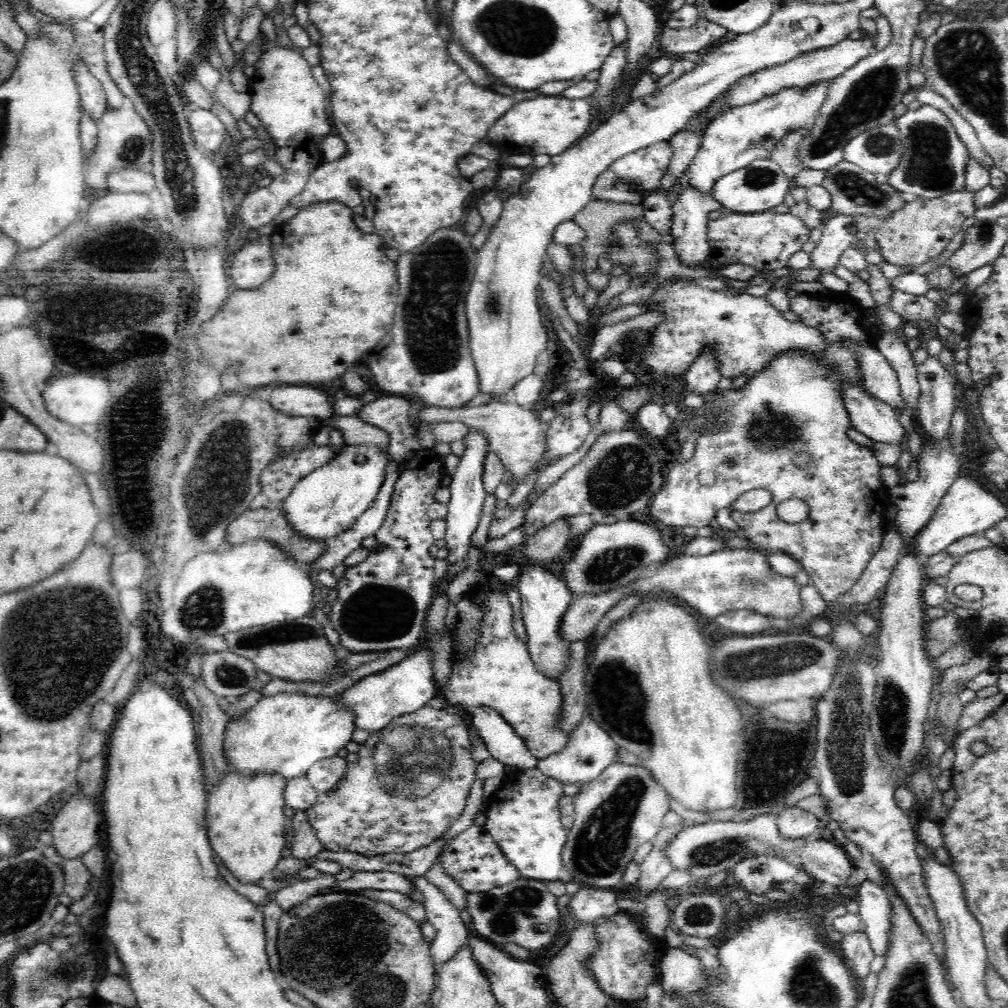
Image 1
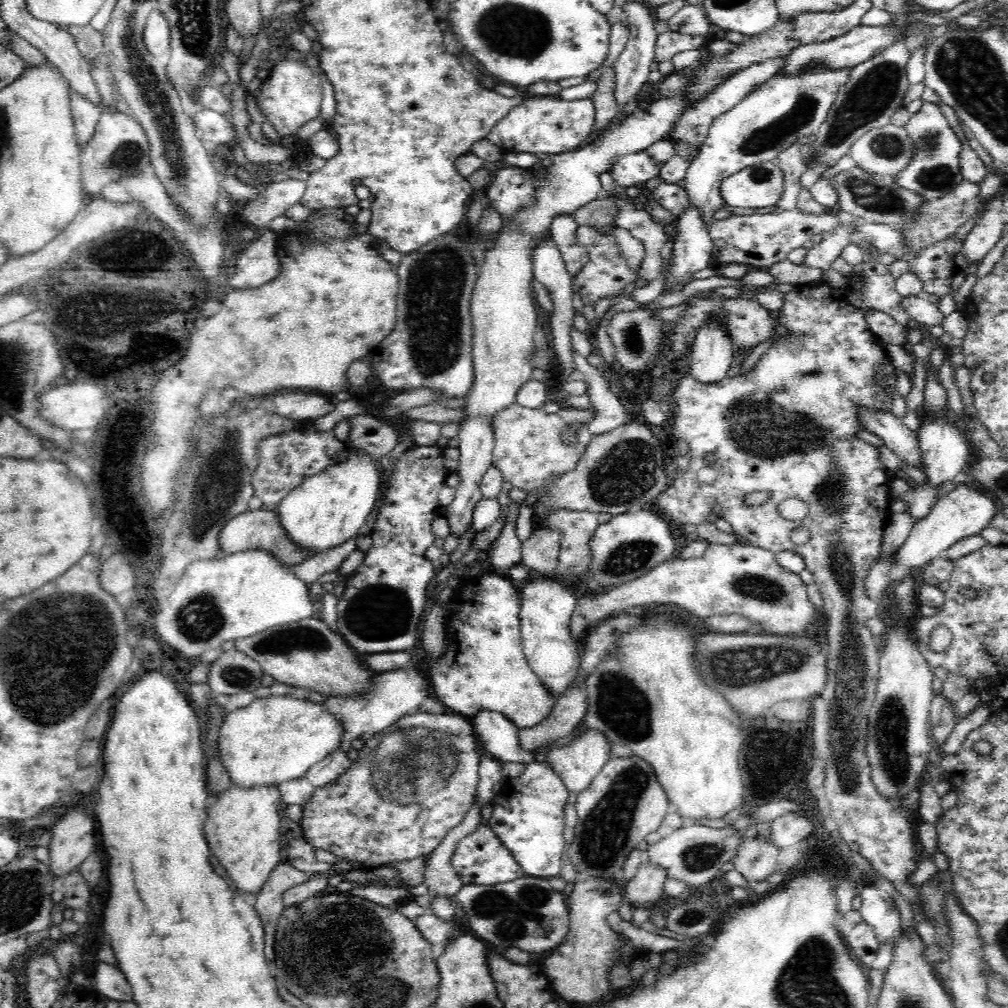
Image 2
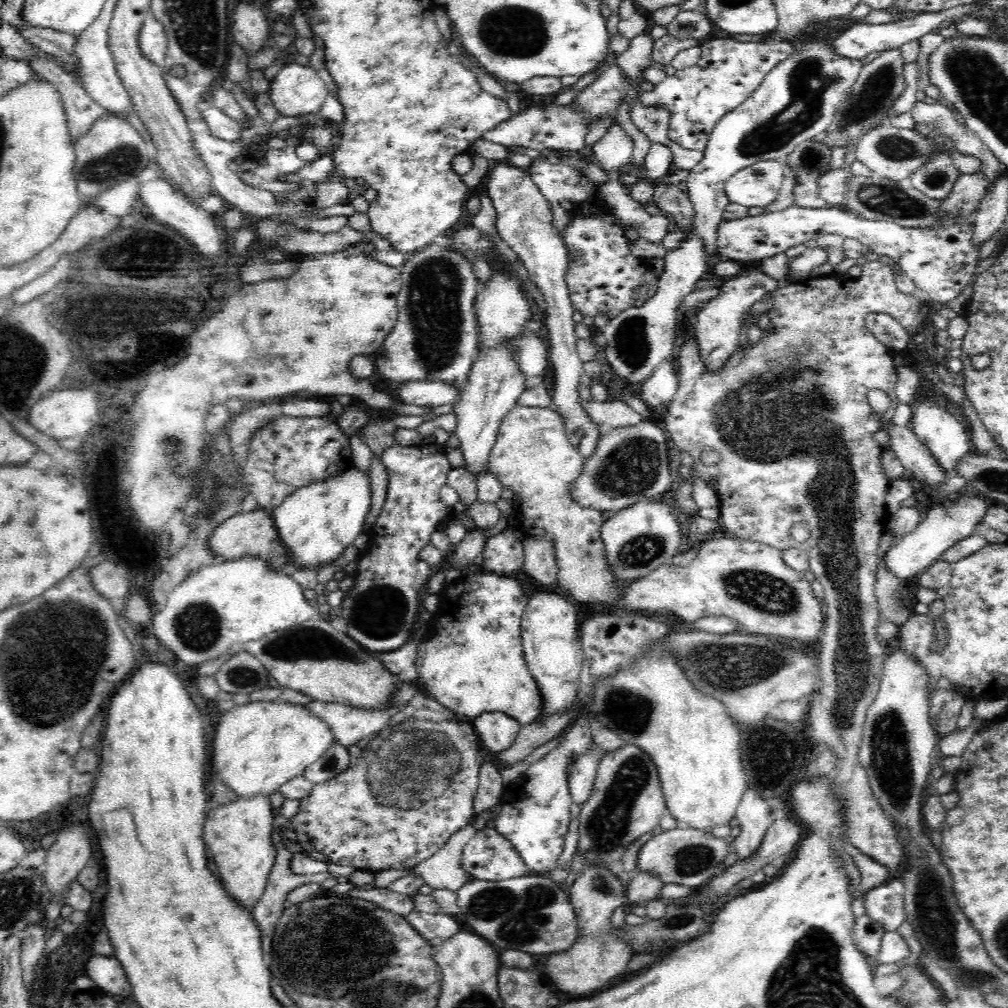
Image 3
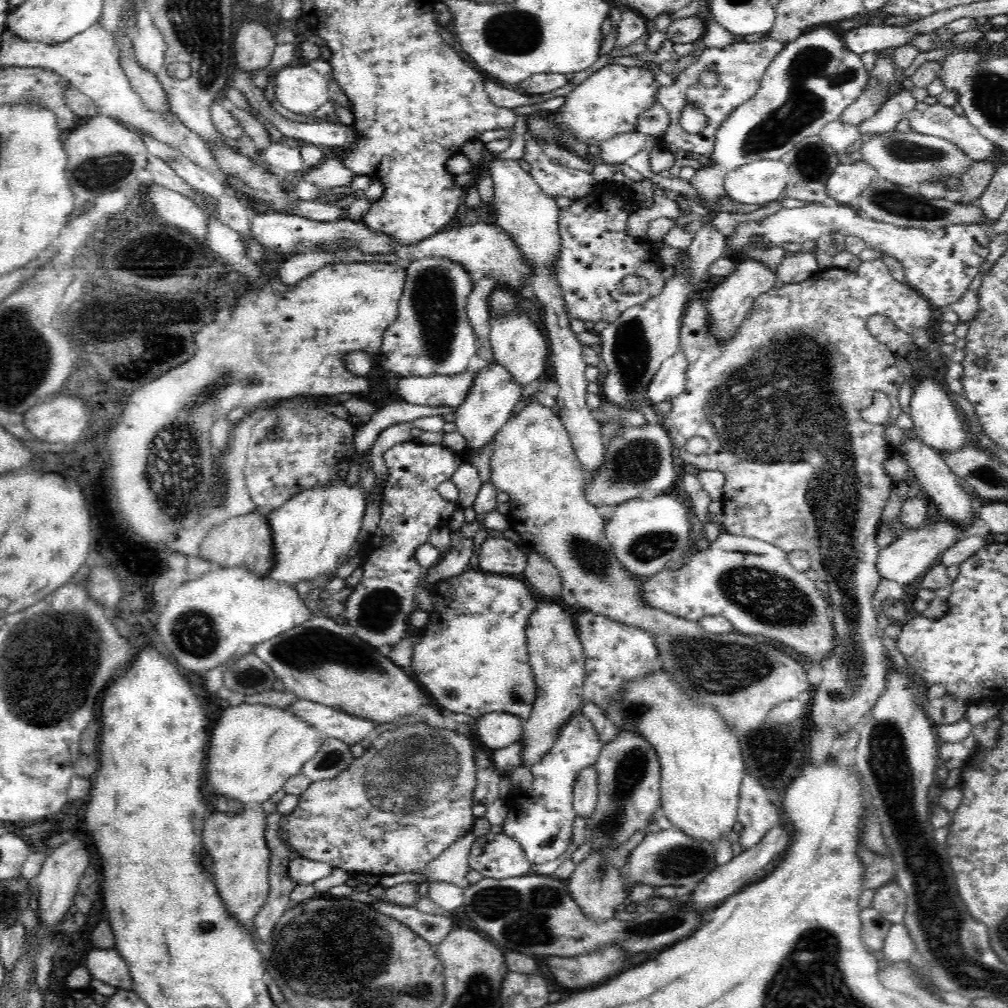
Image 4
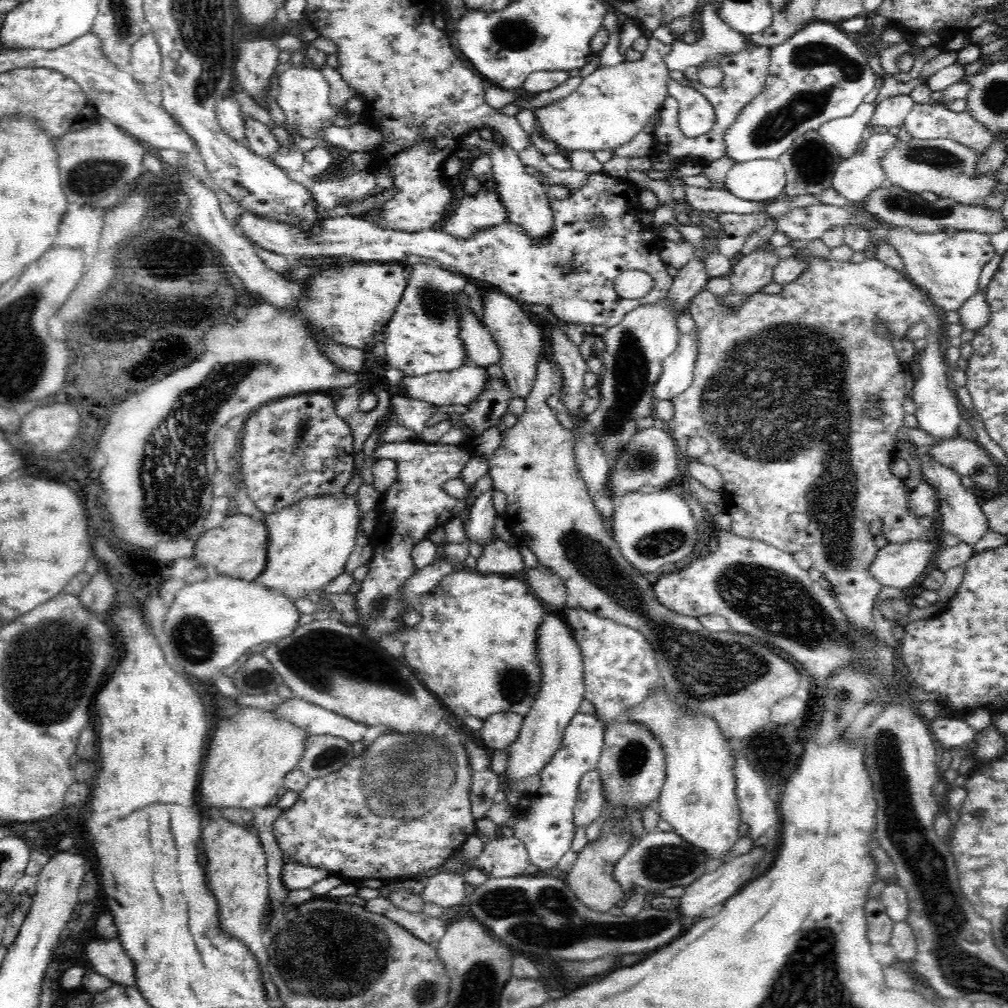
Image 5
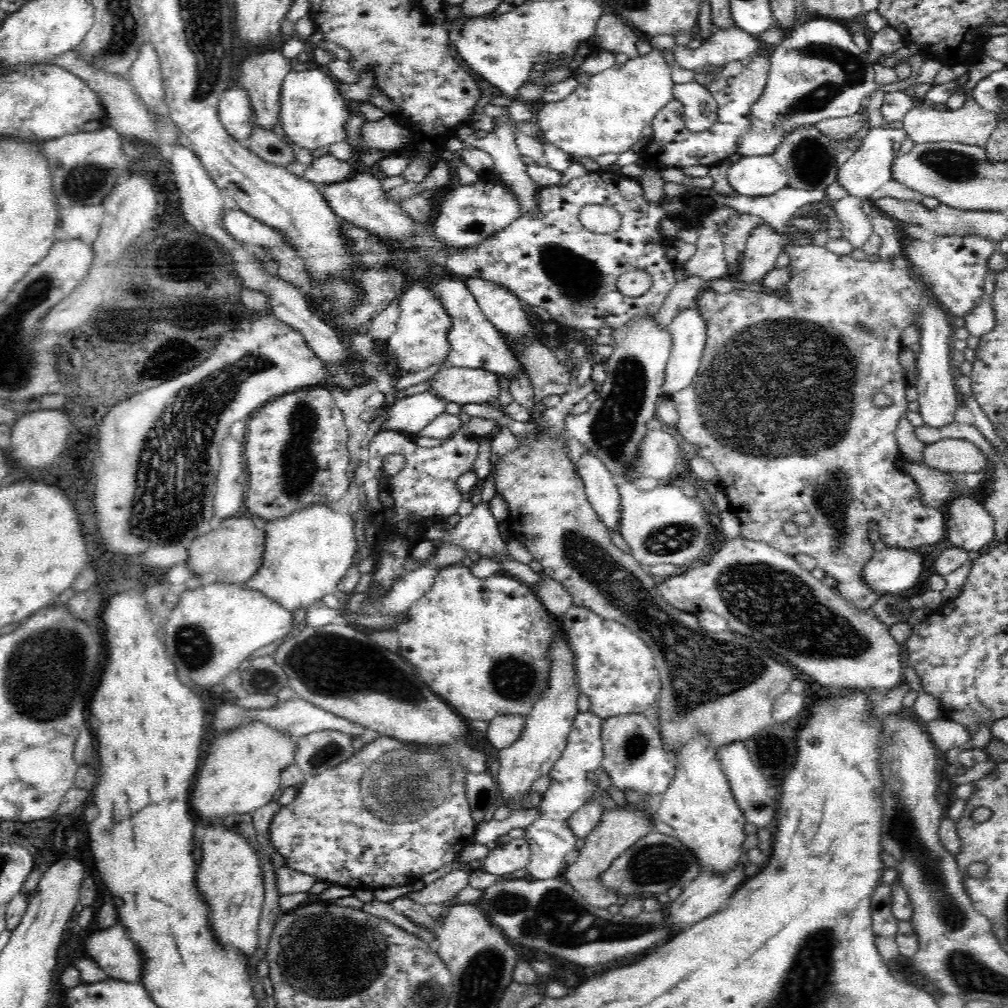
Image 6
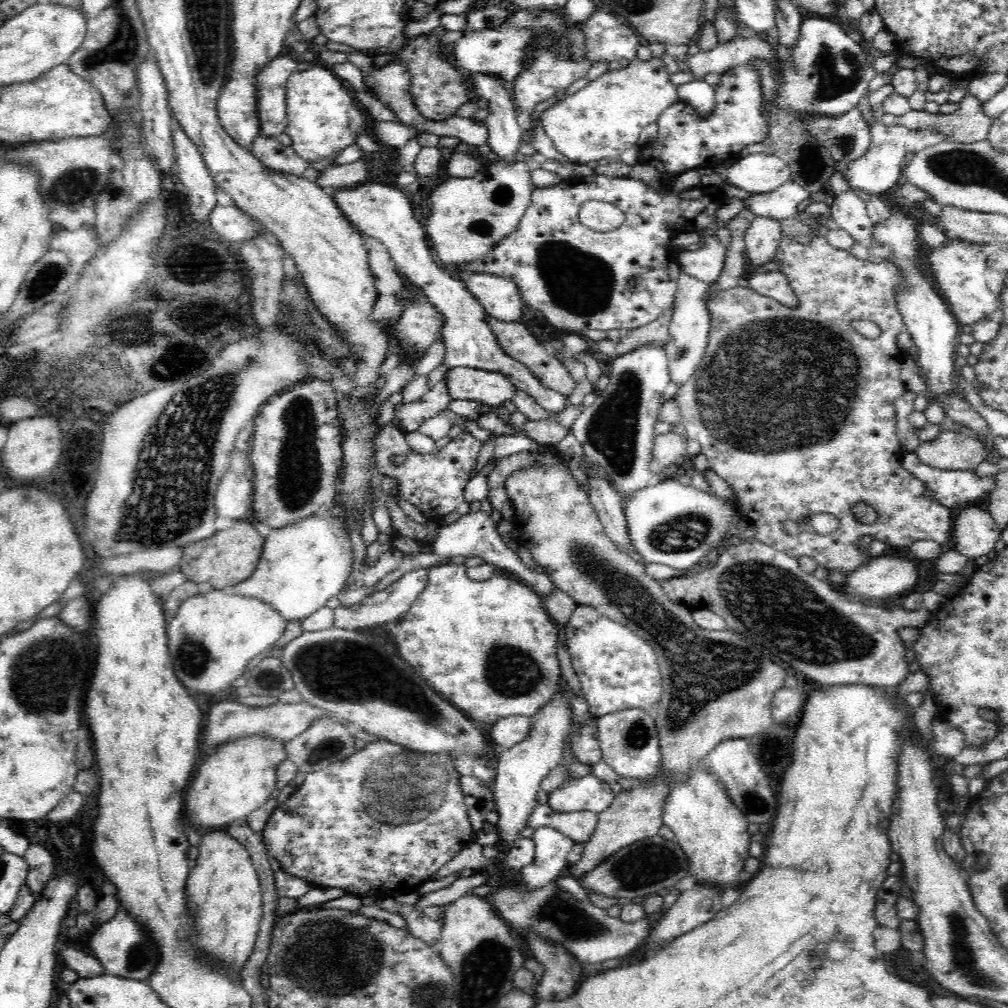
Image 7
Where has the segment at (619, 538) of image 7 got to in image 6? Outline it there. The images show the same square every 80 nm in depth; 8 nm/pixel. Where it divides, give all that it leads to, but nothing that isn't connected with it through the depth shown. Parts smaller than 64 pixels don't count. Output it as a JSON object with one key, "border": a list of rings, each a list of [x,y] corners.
{"border":[[[588,451],[579,459],[577,472],[583,480],[590,504],[606,529],[619,532],[621,496],[615,483],[616,479],[604,467],[604,463]]]}

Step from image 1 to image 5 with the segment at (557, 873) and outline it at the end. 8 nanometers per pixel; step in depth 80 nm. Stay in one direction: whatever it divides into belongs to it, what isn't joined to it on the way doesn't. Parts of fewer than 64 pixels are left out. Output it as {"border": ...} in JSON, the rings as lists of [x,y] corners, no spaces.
{"border":[[[578,713],[572,720],[570,720],[570,724],[568,724],[566,728],[566,732],[564,732],[564,738],[562,738],[562,746],[560,746],[560,749],[556,750],[556,754],[552,756],[550,762],[542,768],[542,772],[540,772],[541,777],[541,787],[539,788],[538,792],[531,796],[530,798],[530,804],[528,804],[528,808],[524,808],[524,813],[526,813],[526,818],[521,818],[520,813],[520,822],[516,822],[514,826],[511,828],[513,829],[514,837],[520,839],[522,843],[525,844],[525,847],[527,848],[527,853],[529,854],[529,864],[534,864],[534,866],[537,866],[539,871],[538,875],[540,876],[550,876],[552,869],[557,866],[558,861],[568,852],[570,851],[570,846],[572,846],[572,840],[574,840],[574,830],[575,824],[573,823],[573,810],[576,806],[576,802],[578,802],[578,790],[580,790],[580,780],[582,780],[582,776],[584,776],[584,773],[590,772],[590,770],[594,770],[598,768],[598,762],[600,760],[601,752],[603,749],[603,736],[605,731],[605,722],[594,714],[587,714],[587,713]]]}

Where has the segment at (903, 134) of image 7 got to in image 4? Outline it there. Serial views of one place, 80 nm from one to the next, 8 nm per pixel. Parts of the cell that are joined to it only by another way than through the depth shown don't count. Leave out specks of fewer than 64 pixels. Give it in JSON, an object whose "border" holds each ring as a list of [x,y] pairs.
{"border":[[[864,159],[855,163],[840,163],[826,180],[826,191],[836,204],[852,204],[860,197],[862,190],[878,178],[878,171]]]}

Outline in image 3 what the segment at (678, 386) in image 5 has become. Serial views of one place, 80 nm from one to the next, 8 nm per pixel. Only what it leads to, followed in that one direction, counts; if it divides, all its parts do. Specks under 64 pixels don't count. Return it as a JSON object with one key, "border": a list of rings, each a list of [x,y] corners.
{"border":[[[670,357],[654,371],[654,374],[640,386],[642,400],[651,410],[651,420],[660,423],[663,417],[660,406],[670,403],[678,391],[679,358]]]}

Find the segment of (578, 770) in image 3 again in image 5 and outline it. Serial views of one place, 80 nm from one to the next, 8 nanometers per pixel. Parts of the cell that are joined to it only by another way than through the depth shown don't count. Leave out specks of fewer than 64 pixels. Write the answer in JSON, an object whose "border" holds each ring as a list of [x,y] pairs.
{"border":[[[598,769],[584,773],[580,780],[578,802],[573,810],[573,823],[578,828],[587,828],[600,816],[603,809],[604,792]]]}

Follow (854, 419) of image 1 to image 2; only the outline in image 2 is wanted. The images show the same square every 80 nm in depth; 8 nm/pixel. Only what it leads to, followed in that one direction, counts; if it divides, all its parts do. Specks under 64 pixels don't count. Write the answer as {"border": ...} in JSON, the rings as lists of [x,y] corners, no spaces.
{"border":[[[859,409],[859,420],[866,431],[882,438],[884,445],[896,453],[904,464],[908,467],[923,469],[922,452],[917,433],[912,432],[892,412]]]}

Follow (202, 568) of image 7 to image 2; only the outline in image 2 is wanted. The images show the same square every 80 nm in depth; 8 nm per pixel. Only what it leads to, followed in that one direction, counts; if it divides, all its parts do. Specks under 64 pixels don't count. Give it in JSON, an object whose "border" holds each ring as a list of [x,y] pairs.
{"border":[[[269,507],[260,510],[248,510],[231,518],[220,532],[220,551],[230,554],[242,550],[268,550],[282,564],[295,565],[300,564],[310,556],[310,551],[298,547],[292,539],[288,537],[286,530],[281,525],[279,516],[275,509]]]}

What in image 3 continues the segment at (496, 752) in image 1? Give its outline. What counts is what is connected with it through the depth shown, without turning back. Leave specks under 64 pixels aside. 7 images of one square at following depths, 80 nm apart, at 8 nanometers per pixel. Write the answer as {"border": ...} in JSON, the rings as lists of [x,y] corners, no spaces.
{"border":[[[502,711],[483,712],[472,724],[481,743],[493,754],[510,748],[523,727],[516,718]]]}

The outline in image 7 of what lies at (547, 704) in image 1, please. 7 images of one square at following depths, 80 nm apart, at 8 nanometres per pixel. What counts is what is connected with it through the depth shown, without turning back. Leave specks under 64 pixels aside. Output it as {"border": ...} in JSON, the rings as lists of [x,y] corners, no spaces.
{"border":[[[464,564],[430,567],[424,590],[396,622],[392,634],[400,656],[414,666],[436,692],[474,721],[494,724],[506,716],[534,716],[550,704],[558,690],[561,672],[556,657],[557,625],[549,617],[543,597],[516,578],[497,575],[488,580],[472,580]]]}

